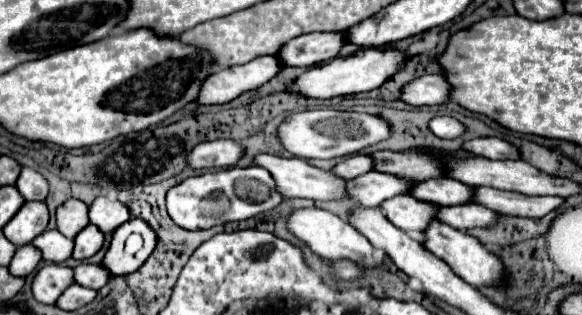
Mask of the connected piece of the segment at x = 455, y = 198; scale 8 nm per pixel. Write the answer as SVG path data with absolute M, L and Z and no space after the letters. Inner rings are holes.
M432 178L426 182L416 182L412 196L438 206L458 206L472 202L472 192L476 188L452 178Z

